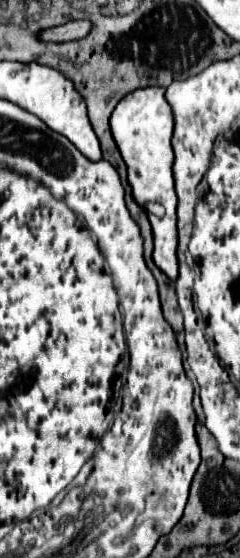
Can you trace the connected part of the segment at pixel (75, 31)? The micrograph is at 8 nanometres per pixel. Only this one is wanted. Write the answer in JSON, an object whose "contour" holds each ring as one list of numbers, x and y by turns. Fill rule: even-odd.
{"contour":[[75,20,75,22,67,22,63,26,55,26,49,28,41,34,43,40,47,42,71,42,71,40,81,40,91,32,93,24,87,20]]}

